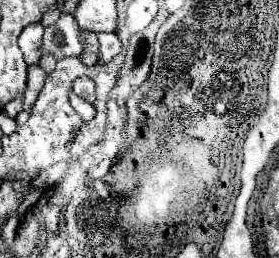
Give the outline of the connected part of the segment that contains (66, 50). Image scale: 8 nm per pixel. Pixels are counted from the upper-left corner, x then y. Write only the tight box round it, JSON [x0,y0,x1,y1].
[42,16,86,60]

